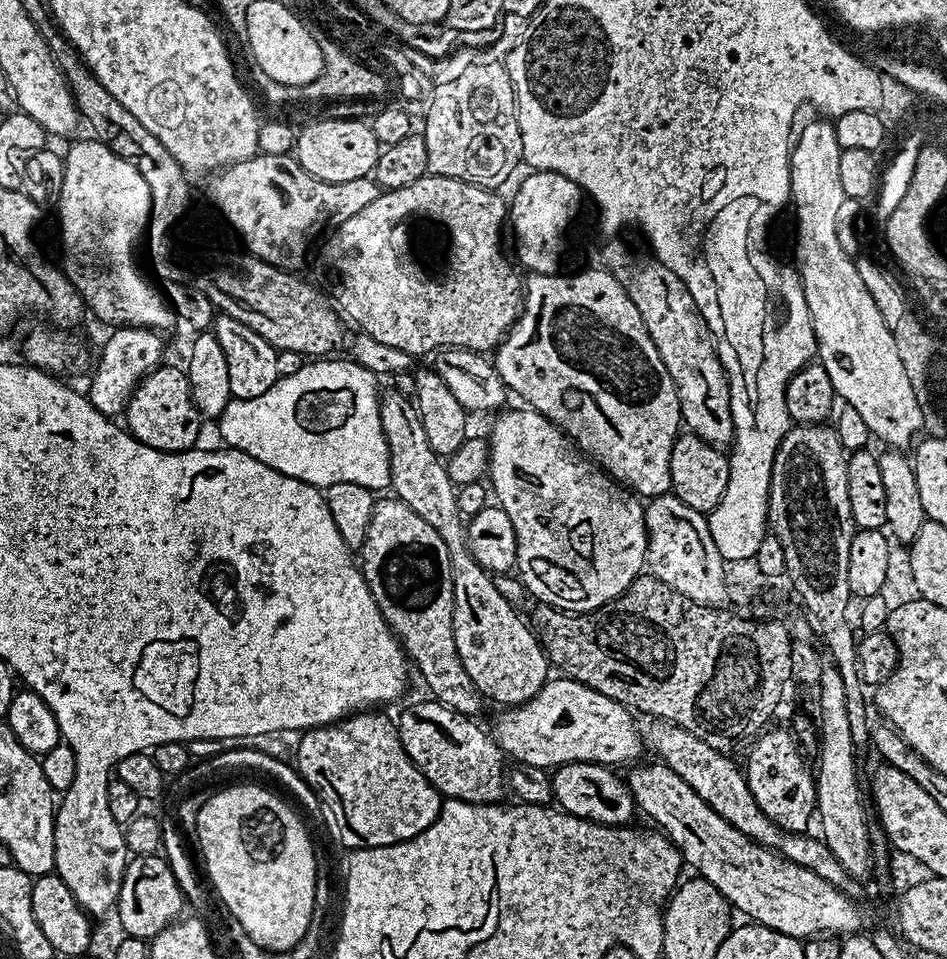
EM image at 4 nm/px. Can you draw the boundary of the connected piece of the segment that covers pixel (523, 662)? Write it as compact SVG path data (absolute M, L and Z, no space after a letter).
M394 386L380 392L380 421L384 437L388 443L388 457L390 458L390 485L395 499L401 500L422 522L430 522L434 530L438 530L438 538L446 542L446 550L450 558L450 570L452 571L452 625L454 626L454 646L458 646L458 654L462 658L462 666L466 666L466 674L470 674L470 682L480 691L485 701L493 700L500 706L515 706L524 704L549 679L550 665L543 648L536 638L535 632L526 623L525 617L516 613L517 609L502 594L498 594L498 586L493 573L487 568L481 567L468 550L466 537L466 524L458 510L456 501L457 485L448 477L448 469L445 461L437 456L436 451L430 446L426 438L426 430L422 430L420 414L416 410L415 403L409 397L403 396Z

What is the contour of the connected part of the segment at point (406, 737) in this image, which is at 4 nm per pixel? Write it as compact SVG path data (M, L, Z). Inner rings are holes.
M425 698L421 704L410 705L400 720L395 721L396 733L410 762L414 762L441 797L467 804L494 804L506 792L506 757L495 739L476 723L475 719L459 716L431 698Z

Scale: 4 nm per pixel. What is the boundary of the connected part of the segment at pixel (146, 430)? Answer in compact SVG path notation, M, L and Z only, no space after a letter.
M161 366L149 372L133 391L132 396L128 400L126 409L126 427L141 444L156 448L159 452L187 452L197 447L196 439L200 436L200 423L202 417L197 412L192 395L190 394L190 386L188 385L188 374L183 367L167 368Z

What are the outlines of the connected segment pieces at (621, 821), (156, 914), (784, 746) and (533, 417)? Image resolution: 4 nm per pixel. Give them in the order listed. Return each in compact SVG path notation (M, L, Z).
M574 762L562 764L551 773L552 794L555 803L571 816L588 820L592 824L624 826L634 813L632 795L623 779L615 776L613 769L606 764Z
M163 855L132 856L129 859L114 909L114 916L120 919L120 932L124 936L142 938L150 942L183 913L180 911L183 910L184 904L186 897L181 892L171 865Z
M787 727L784 728L776 728L773 732L768 732L769 730L764 730L759 733L760 736L756 741L752 744L752 749L748 752L748 768L746 766L746 775L748 777L748 785L750 786L750 790L754 794L754 802L758 802L758 806L762 810L762 814L766 814L766 818L770 818L773 822L777 824L779 828L784 829L785 832L802 832L805 831L809 826L808 823L813 823L814 813L816 812L816 778L813 772L813 769L810 767L808 769L808 764L806 761L806 756L804 752L801 751L801 748L796 742L795 737L792 735L791 731Z
M519 407L513 412L501 411L496 416L490 435L486 473L487 479L492 479L490 488L495 503L510 514L514 526L515 567L520 568L519 579L541 604L552 604L563 612L592 612L622 594L645 567L648 550L645 505L629 489L601 471L558 425L533 408Z

